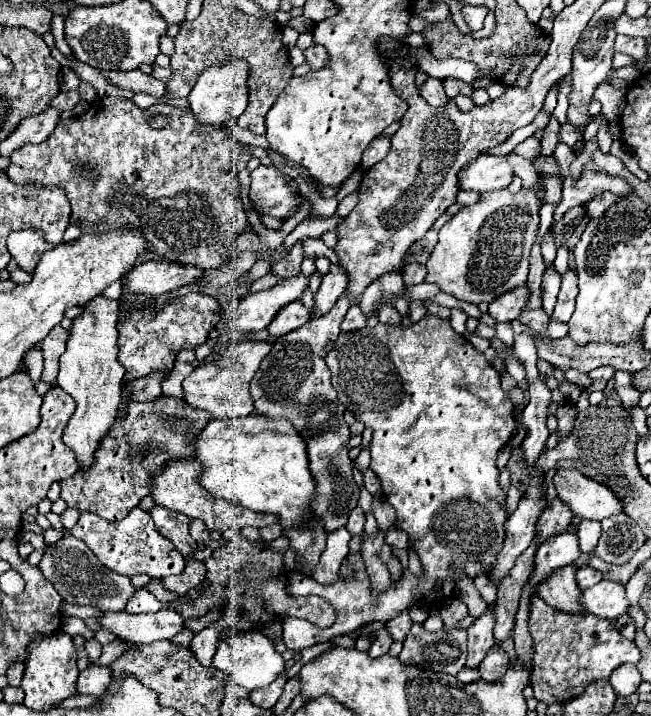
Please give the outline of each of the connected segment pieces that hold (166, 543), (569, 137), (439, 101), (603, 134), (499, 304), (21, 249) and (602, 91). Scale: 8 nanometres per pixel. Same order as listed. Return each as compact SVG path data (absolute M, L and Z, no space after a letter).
M133 508L121 522L107 522L97 514L82 511L71 534L83 540L89 550L99 558L99 562L117 574L147 574L151 578L165 578L171 574L181 574L185 568L185 558L179 554L177 548L173 548L171 540L157 532L149 512L141 508Z
M567 122L567 124L563 124L563 126L561 126L561 130L559 130L559 140L561 140L561 142L565 142L567 146L571 146L571 148L573 148L573 146L575 146L575 142L579 140L579 136L581 136L581 134L579 134L579 128L575 128L575 126L573 126L573 124L569 124L569 122Z
M427 78L421 86L419 86L419 92L421 92L421 98L431 104L433 108L439 108L439 106L445 106L449 102L449 98L445 96L445 90L443 90L443 82L437 80L437 78Z
M603 124L603 128L599 128L599 132L597 132L597 144L599 144L601 152L607 154L611 148L611 142L613 142L613 138L609 134L609 124Z
M523 284L523 288L513 288L511 292L505 292L489 304L489 316L495 318L495 322L511 322L525 308L529 296L531 290L527 288L527 284Z
M17 230L9 234L7 248L9 248L9 254L19 262L19 268L33 274L41 254L47 248L53 248L53 244L49 244L43 238L43 232L39 230Z
M601 84L595 90L593 98L597 98L601 102L601 106L603 106L601 114L607 116L609 122L617 122L619 120L619 116L623 112L623 100L625 100L625 92L623 90L619 90L619 88L611 86L611 84Z

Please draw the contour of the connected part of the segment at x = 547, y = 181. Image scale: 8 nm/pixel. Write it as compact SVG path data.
M541 176L541 184L545 188L545 200L549 204L561 202L561 180L555 176Z

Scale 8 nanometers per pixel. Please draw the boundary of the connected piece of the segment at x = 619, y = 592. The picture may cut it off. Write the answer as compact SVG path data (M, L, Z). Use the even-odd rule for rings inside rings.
M601 580L593 588L583 590L583 606L589 614L595 614L599 618L615 620L621 614L627 612L627 596L625 596L625 584Z

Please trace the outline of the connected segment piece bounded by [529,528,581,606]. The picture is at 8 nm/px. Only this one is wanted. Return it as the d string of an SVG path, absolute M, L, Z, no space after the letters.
M571 528L559 536L553 536L551 540L543 542L535 554L535 572L529 580L529 590L531 590L529 606L531 606L531 600L537 596L535 594L537 586L543 580L547 580L555 570L577 562L579 556L581 556L581 552L579 552L579 544L577 544L577 534Z

